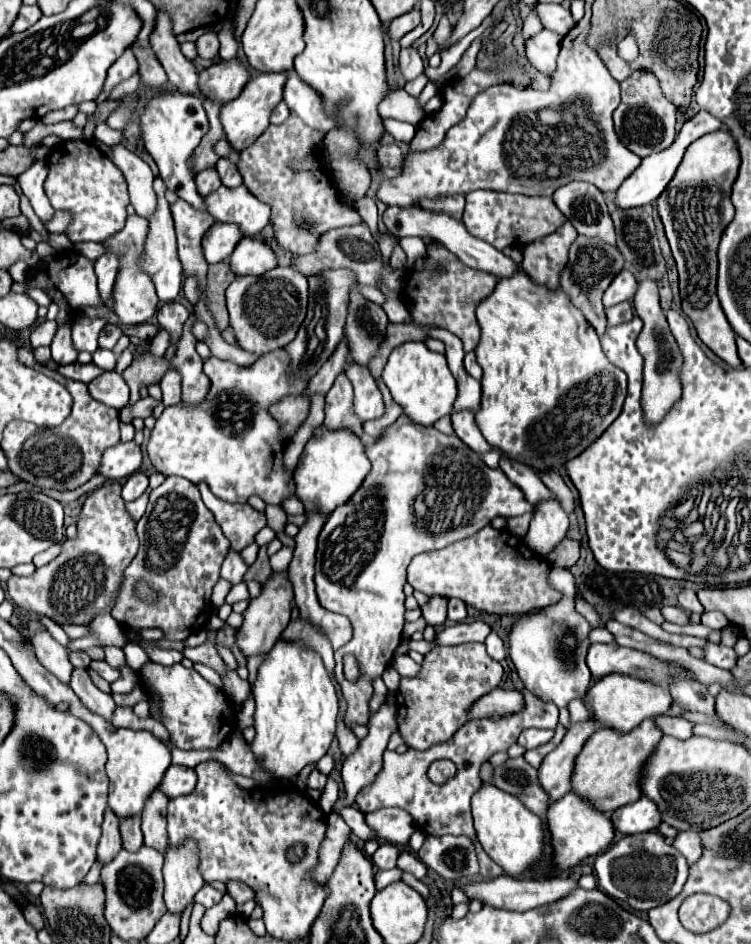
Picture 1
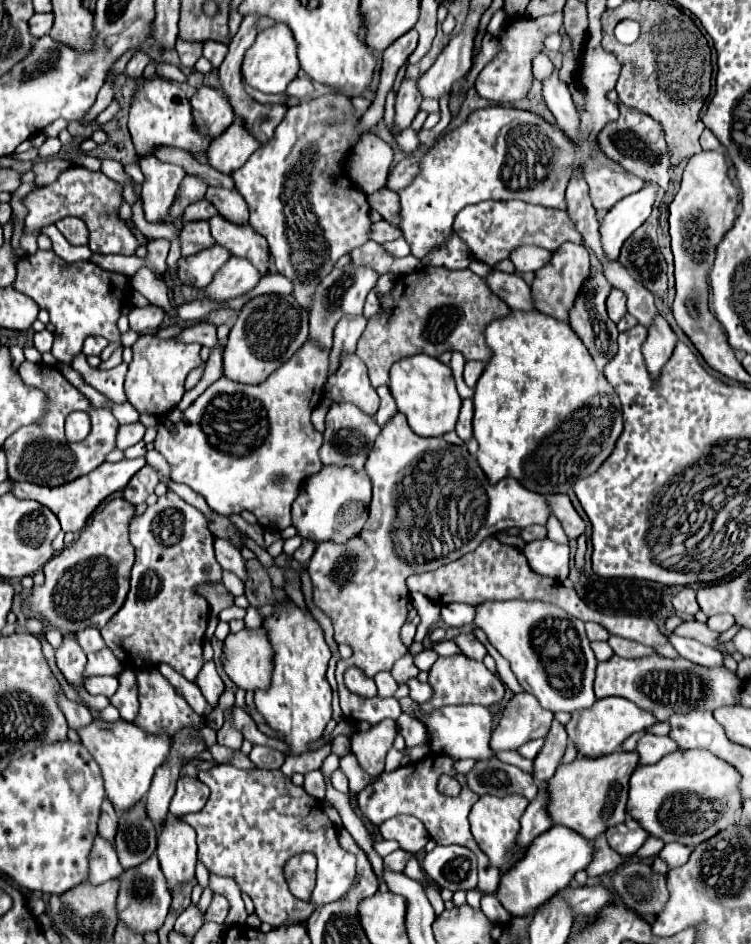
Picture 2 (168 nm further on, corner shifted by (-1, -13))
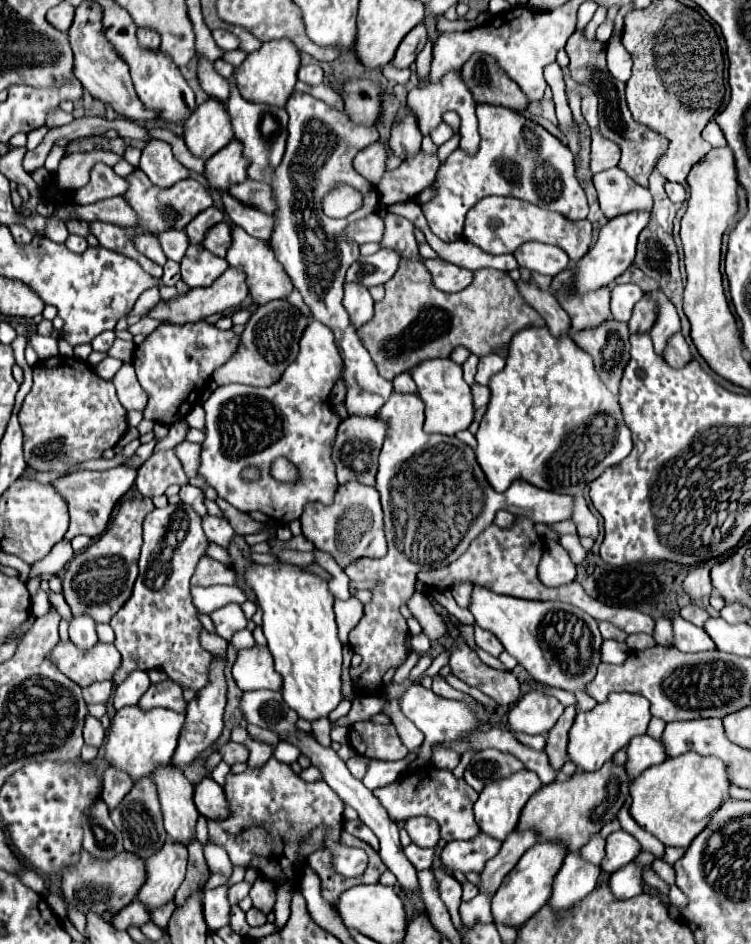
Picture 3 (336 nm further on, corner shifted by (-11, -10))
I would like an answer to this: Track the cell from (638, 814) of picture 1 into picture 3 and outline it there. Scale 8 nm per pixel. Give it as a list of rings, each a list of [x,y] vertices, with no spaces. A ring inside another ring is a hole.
[[[615,831],[607,837],[605,845],[605,859],[601,863],[601,869],[607,873],[615,873],[617,869],[631,863],[641,853],[641,843],[629,835],[627,831]]]

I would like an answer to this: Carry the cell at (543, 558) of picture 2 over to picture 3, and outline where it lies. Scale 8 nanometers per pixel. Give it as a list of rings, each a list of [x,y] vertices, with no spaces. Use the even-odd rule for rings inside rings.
[[[545,539],[545,551],[539,563],[539,579],[547,587],[559,587],[575,579],[575,563],[569,559],[569,553],[551,539]]]

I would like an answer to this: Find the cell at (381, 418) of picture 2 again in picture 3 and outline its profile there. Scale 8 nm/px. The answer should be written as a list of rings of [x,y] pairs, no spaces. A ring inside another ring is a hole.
[[[407,371],[407,373],[401,373],[401,375],[397,375],[397,377],[393,379],[393,391],[395,391],[395,393],[407,393],[407,395],[417,393],[417,387],[415,387],[409,371]]]

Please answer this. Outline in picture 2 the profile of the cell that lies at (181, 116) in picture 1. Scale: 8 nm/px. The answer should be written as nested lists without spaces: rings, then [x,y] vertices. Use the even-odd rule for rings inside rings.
[[[161,76],[139,78],[139,86],[129,108],[129,132],[139,156],[151,156],[151,150],[157,146],[175,146],[193,154],[203,152],[209,146],[193,124],[191,104],[185,98],[185,92]]]

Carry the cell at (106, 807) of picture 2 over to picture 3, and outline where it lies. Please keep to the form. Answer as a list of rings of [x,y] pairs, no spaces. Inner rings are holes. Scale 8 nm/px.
[[[107,767],[105,773],[103,773],[103,793],[101,793],[101,799],[107,803],[109,809],[113,809],[131,791],[131,787],[133,787],[133,781],[129,779],[129,775],[125,775],[123,771],[117,771],[113,767]]]

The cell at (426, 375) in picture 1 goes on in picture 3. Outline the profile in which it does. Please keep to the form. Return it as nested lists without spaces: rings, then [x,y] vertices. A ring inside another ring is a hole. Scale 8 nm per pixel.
[[[427,359],[413,367],[411,377],[417,385],[417,395],[425,403],[425,431],[455,435],[467,429],[473,421],[473,401],[471,389],[463,379],[461,367],[451,359]]]

